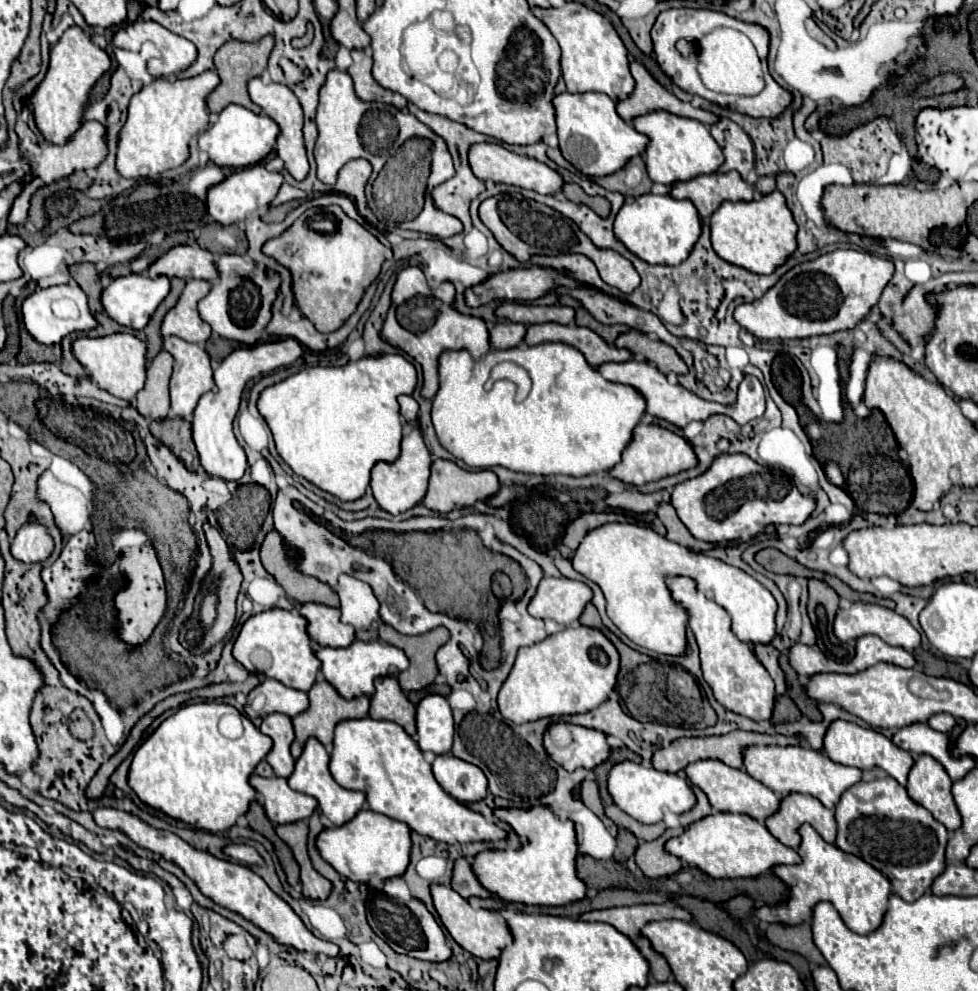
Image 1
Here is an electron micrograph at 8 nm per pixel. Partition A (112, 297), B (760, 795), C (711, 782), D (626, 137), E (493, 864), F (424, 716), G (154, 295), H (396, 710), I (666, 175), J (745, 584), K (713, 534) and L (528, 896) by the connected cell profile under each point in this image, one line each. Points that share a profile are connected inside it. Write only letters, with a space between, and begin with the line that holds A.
A G
B C
D
E L
F
H
I
J
K

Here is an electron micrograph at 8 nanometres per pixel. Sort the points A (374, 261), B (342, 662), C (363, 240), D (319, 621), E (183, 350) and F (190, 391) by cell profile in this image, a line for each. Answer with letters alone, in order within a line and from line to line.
A C
B
D
E F

